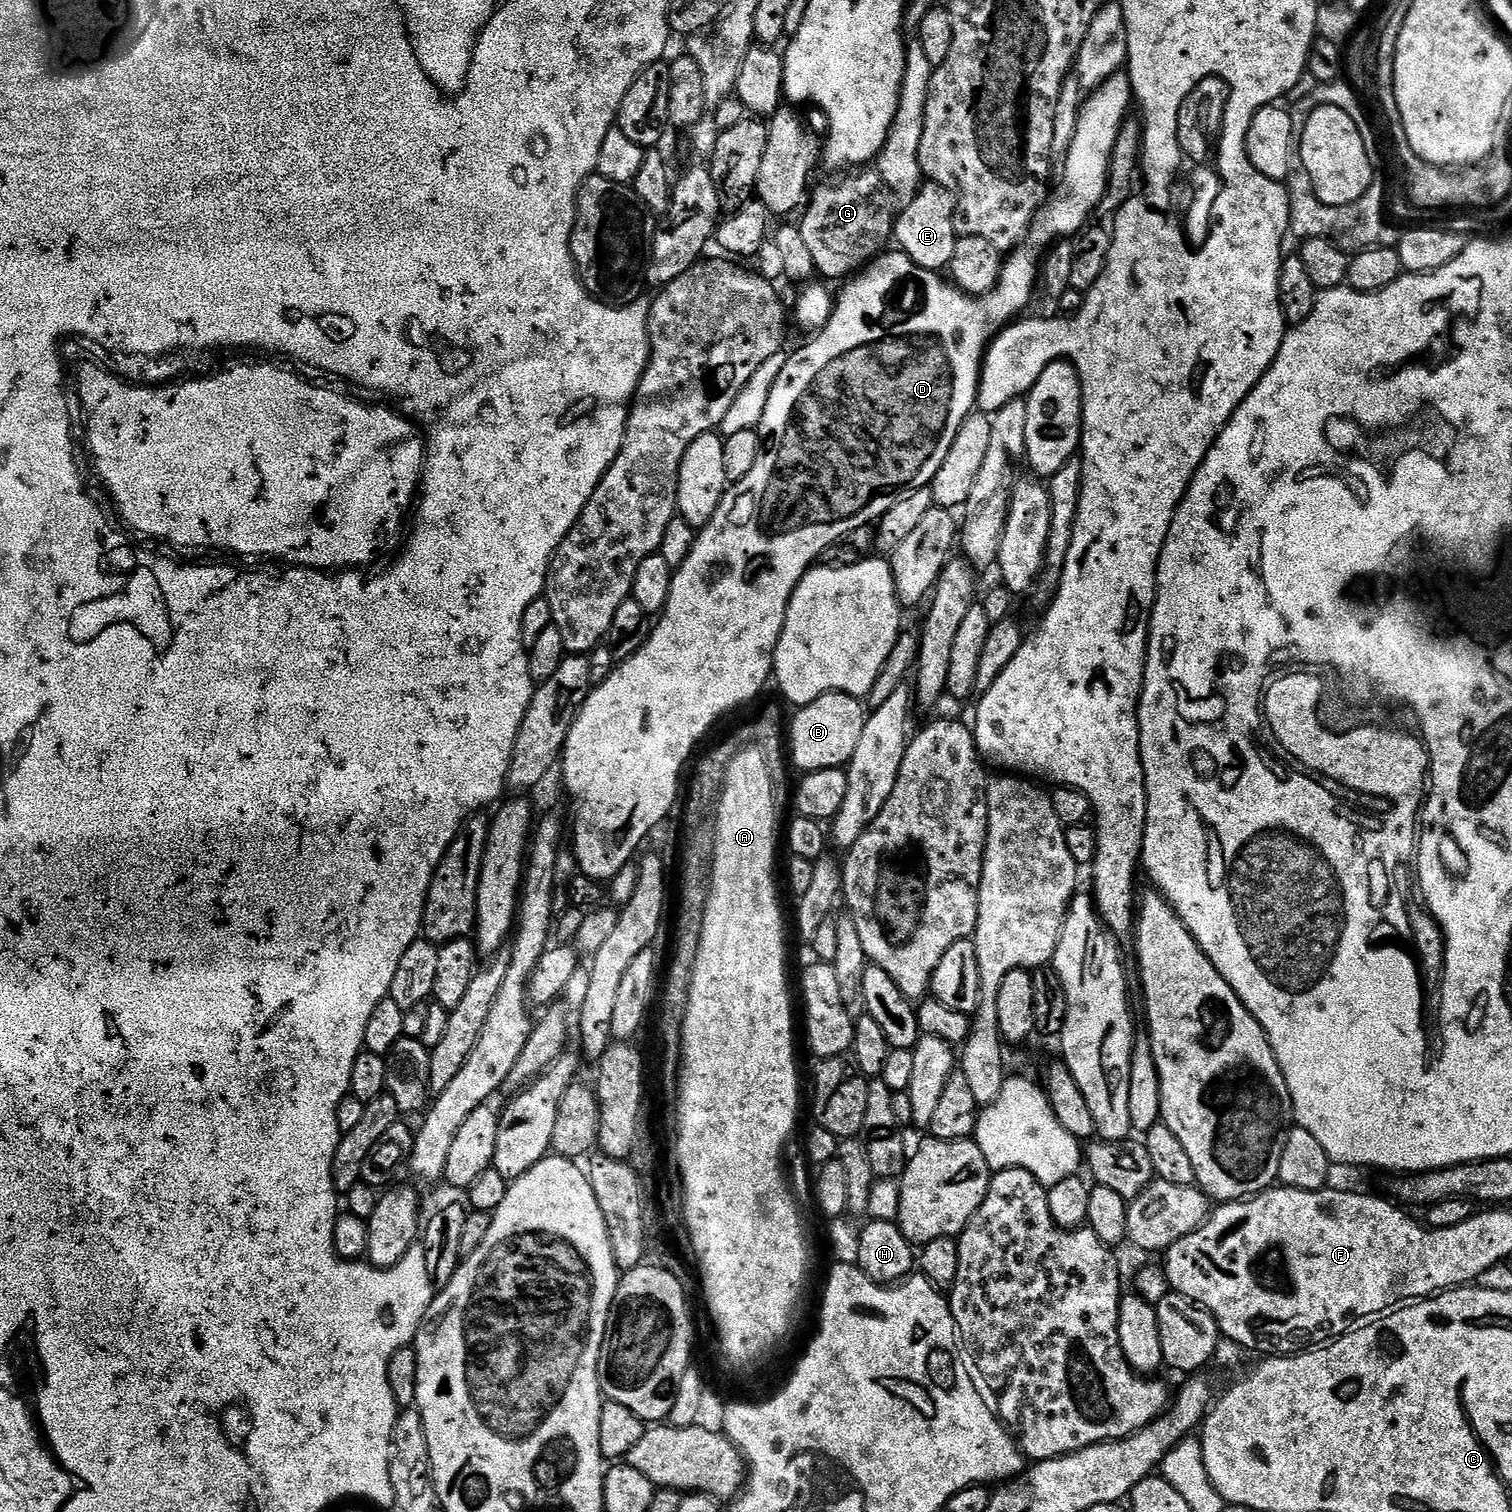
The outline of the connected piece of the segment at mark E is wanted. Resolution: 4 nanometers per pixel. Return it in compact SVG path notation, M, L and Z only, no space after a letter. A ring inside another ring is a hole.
M925 183L920 191L899 209L894 240L899 251L905 252L918 266L933 270L944 270L954 258L958 237L958 209L956 200L942 186Z

